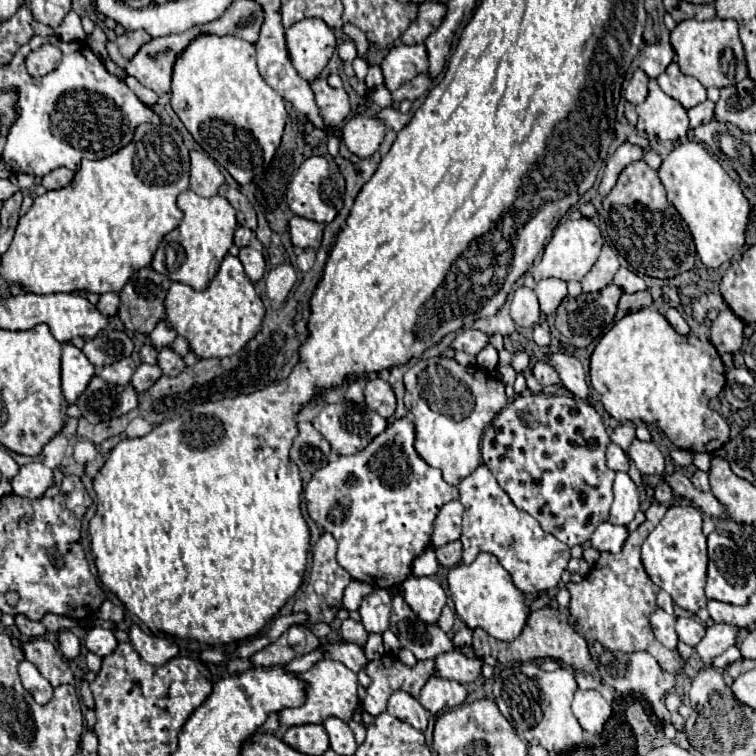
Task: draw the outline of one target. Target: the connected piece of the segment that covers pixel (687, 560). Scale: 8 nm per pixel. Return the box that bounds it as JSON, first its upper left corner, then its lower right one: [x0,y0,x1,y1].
[641,506,706,614]

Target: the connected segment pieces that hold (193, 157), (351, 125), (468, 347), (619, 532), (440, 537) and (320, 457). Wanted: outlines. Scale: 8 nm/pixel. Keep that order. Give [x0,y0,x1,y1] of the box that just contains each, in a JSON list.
[[190,152,224,196],[342,116,384,158],[452,328,492,354],[590,522,628,552],[432,500,462,548],[290,422,332,484]]

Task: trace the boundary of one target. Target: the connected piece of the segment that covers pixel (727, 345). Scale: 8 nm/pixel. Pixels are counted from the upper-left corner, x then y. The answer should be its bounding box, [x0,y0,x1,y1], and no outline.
[712,310,744,354]

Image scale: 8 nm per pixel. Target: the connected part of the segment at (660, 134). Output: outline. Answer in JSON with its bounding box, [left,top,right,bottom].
[636,80,690,142]

